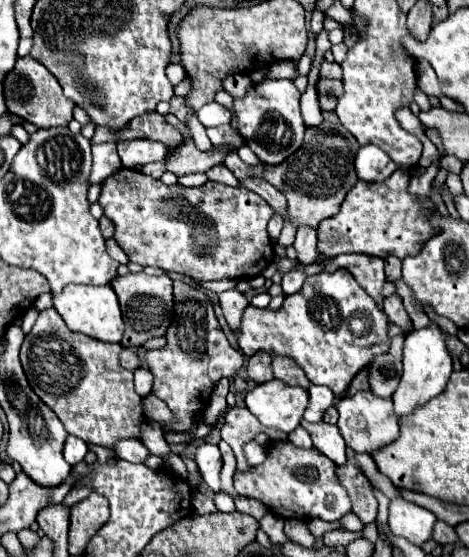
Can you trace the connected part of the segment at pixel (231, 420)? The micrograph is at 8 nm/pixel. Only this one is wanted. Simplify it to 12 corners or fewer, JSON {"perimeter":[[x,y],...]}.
{"perimeter":[[228,408],[222,424],[236,456],[236,472],[250,470],[244,444],[258,434],[287,439],[276,428],[262,428],[248,408]]}

